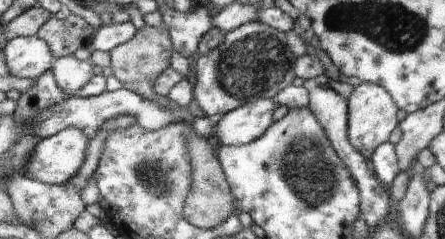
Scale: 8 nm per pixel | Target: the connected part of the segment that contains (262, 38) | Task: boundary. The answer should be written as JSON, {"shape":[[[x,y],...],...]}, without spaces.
{"shape":[[[249,22],[225,33],[223,42],[195,61],[194,108],[205,117],[217,119],[259,99],[272,99],[295,80],[293,51],[285,44],[285,33],[265,23]]]}

